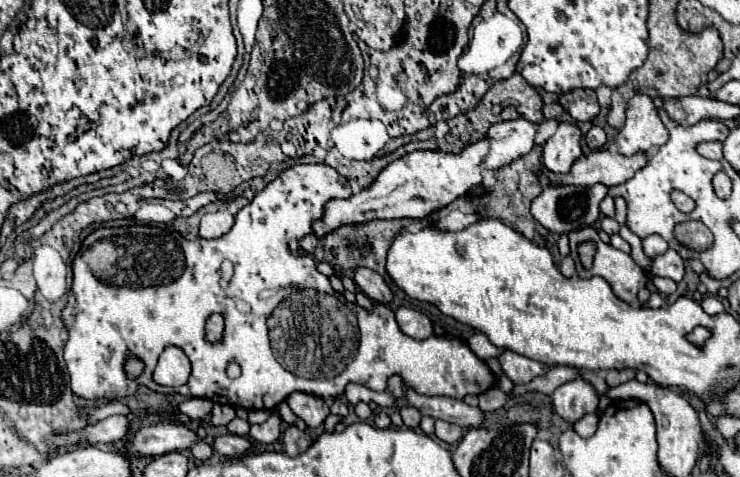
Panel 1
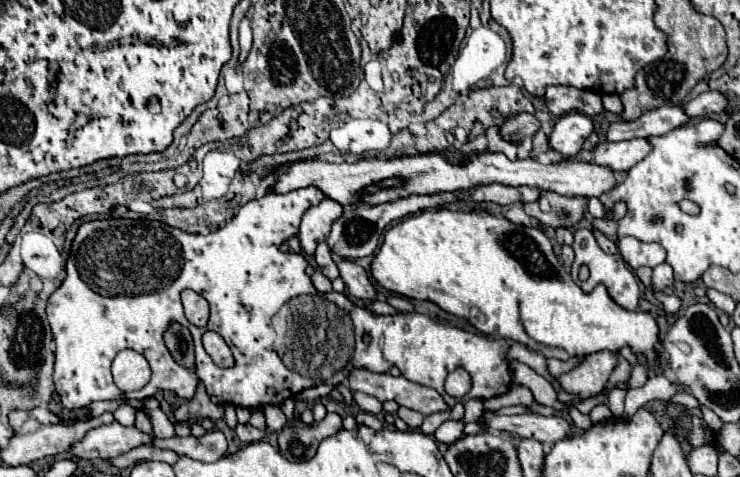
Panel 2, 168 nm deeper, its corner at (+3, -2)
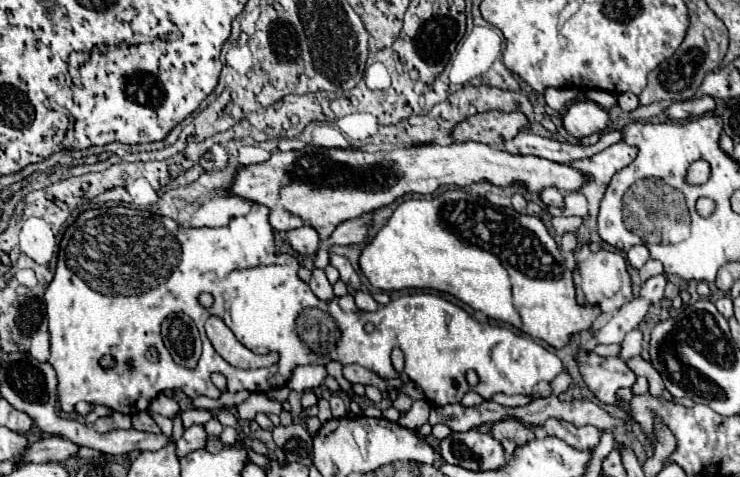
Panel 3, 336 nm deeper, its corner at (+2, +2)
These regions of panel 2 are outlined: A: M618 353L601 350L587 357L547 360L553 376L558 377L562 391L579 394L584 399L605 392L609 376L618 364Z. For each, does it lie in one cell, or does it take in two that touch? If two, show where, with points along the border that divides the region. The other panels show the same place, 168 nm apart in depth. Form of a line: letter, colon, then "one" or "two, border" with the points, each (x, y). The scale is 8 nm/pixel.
A: two, border (582, 357), (575, 367), (557, 376)

